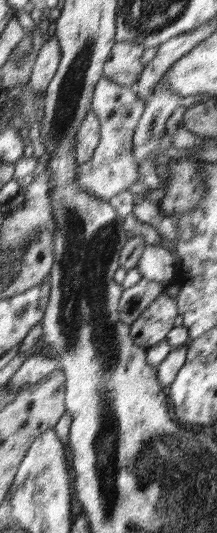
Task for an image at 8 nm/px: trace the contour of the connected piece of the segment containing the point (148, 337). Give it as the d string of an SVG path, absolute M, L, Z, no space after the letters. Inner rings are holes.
M166 294L157 296L129 325L129 335L136 346L147 349L165 339L170 329L174 327L176 316L177 300Z

